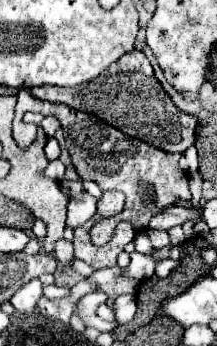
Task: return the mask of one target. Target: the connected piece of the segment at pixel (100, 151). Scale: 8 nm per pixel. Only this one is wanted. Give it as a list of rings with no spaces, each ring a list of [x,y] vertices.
[[[28,90],[18,92],[18,104],[16,104],[16,116],[24,116],[26,112],[40,112],[44,116],[52,114],[58,116],[62,122],[62,130],[66,136],[66,146],[72,156],[72,164],[82,180],[96,182],[102,192],[120,190],[126,196],[126,204],[122,214],[118,214],[118,222],[130,222],[136,232],[146,230],[150,216],[170,206],[176,198],[190,200],[192,192],[188,188],[186,174],[178,168],[178,154],[168,154],[164,150],[158,150],[146,142],[138,142],[114,126],[102,122],[100,118],[94,118],[92,114],[68,108],[64,104],[50,104],[44,100],[34,98]]]

